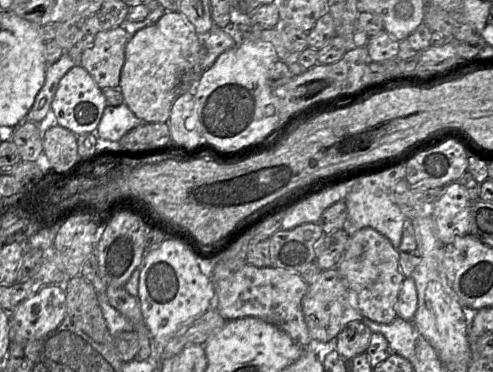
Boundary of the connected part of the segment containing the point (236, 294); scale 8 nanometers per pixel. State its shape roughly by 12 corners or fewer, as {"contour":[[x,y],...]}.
{"contour":[[246,263],[215,280],[227,321],[255,317],[311,342],[299,272]]}

